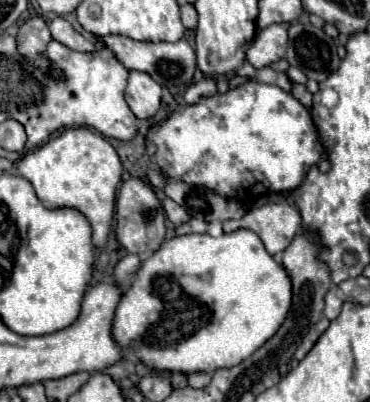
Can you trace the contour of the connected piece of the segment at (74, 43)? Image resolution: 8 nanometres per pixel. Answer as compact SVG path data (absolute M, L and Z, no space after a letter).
M55 17L49 25L51 29L51 35L55 41L67 45L69 49L75 49L75 51L95 51L95 43L91 39L87 39L85 35L81 35L79 31L75 31L75 27L63 19L63 17Z

